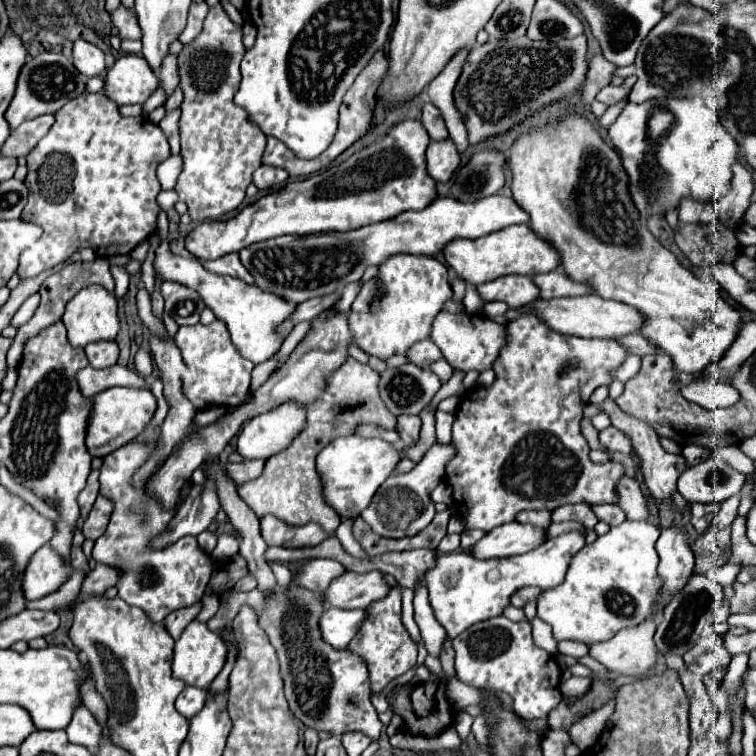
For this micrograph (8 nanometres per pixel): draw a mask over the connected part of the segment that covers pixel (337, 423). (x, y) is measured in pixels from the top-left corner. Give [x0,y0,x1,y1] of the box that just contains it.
[238,358,396,534]

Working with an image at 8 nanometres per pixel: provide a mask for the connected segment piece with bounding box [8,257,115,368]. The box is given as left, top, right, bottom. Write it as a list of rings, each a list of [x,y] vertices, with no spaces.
[[[96,257],[93,262],[70,263],[60,270],[60,274],[52,274],[50,278],[46,278],[46,282],[44,282],[42,288],[40,288],[40,296],[42,296],[40,308],[36,310],[36,314],[34,314],[24,326],[18,328],[18,334],[16,334],[16,338],[14,338],[14,344],[12,344],[10,350],[8,350],[8,366],[10,366],[10,368],[18,366],[18,360],[20,360],[20,356],[22,356],[22,348],[24,348],[24,340],[28,340],[30,336],[36,336],[42,328],[46,328],[46,326],[54,324],[58,318],[62,318],[66,302],[68,302],[78,290],[82,290],[82,288],[86,288],[86,286],[90,286],[91,284],[98,284],[102,286],[102,288],[110,290],[110,293],[113,293],[115,283],[109,269],[110,264],[107,258]]]

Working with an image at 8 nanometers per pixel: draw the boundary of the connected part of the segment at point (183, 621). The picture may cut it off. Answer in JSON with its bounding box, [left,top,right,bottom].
[164,602,202,640]

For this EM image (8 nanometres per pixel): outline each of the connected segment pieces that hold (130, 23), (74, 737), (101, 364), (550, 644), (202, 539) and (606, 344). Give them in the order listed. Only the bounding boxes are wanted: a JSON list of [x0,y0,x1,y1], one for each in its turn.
[[110,4,142,40],[66,708,104,752],[86,342,120,368],[528,618,556,654],[198,530,216,556],[446,312,628,532]]

